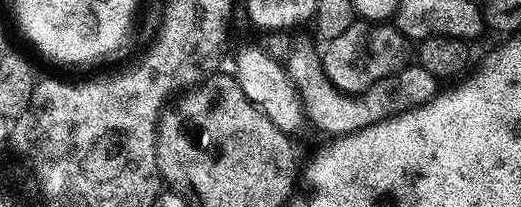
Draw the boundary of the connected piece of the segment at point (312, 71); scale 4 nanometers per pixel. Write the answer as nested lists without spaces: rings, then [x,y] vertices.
[[[296,37],[285,59],[285,69],[299,99],[303,105],[306,121],[311,121],[319,130],[324,130],[327,136],[351,134],[366,126],[392,118],[402,110],[411,110],[422,102],[434,97],[437,92],[437,79],[418,64],[408,64],[399,73],[374,82],[362,93],[348,94],[339,90],[331,82],[323,67],[320,47],[314,46],[307,38]]]

